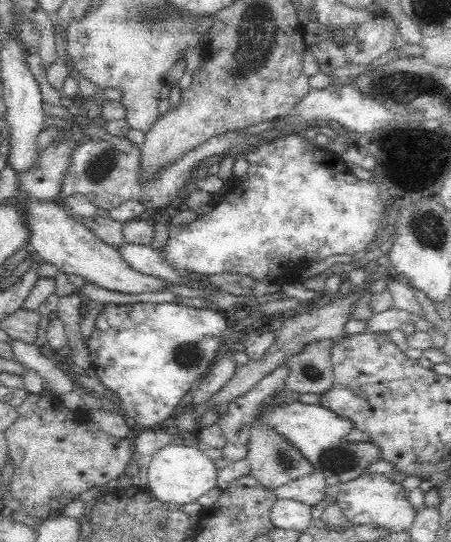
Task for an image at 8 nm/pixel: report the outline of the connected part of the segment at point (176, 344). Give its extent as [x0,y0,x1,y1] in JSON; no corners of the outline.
[86,302,228,429]

